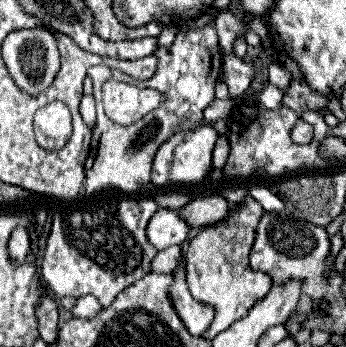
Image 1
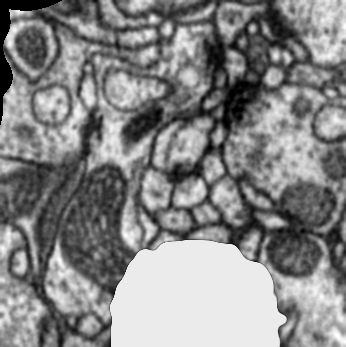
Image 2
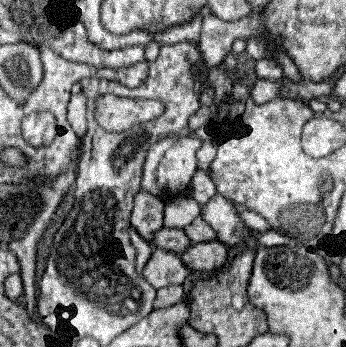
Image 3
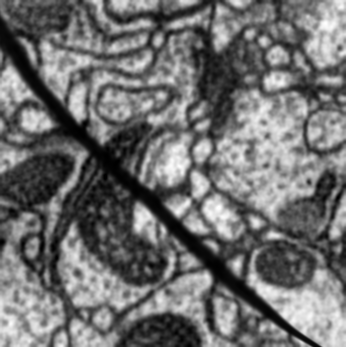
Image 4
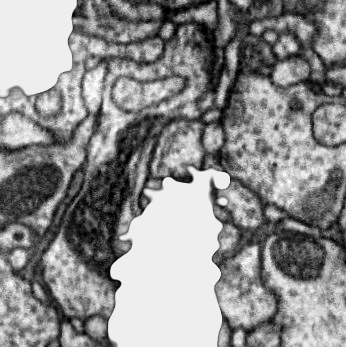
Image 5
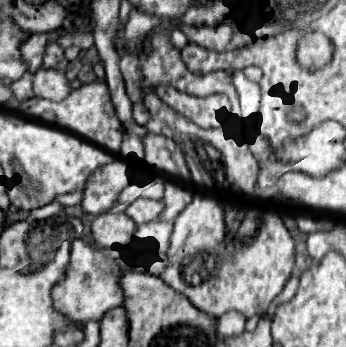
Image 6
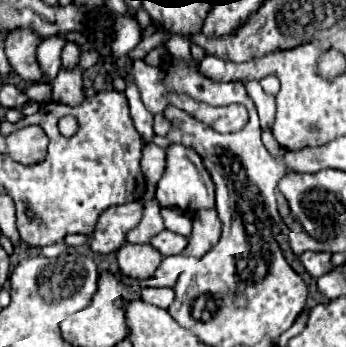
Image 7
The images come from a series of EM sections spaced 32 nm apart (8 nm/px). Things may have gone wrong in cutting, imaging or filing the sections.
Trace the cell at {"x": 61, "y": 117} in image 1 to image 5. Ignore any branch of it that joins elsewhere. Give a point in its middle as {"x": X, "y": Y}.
{"x": 49, "y": 104}

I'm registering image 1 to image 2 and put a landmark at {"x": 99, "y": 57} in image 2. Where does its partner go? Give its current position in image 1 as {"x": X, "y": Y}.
{"x": 99, "y": 70}

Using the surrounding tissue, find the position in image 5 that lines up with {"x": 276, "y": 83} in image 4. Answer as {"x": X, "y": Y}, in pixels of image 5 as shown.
{"x": 283, "y": 77}

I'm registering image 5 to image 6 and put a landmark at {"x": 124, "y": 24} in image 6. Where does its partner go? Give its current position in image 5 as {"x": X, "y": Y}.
{"x": 221, "y": 15}

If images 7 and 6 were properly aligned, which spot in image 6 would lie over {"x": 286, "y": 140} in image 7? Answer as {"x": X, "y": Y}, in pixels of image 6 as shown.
{"x": 267, "y": 130}

